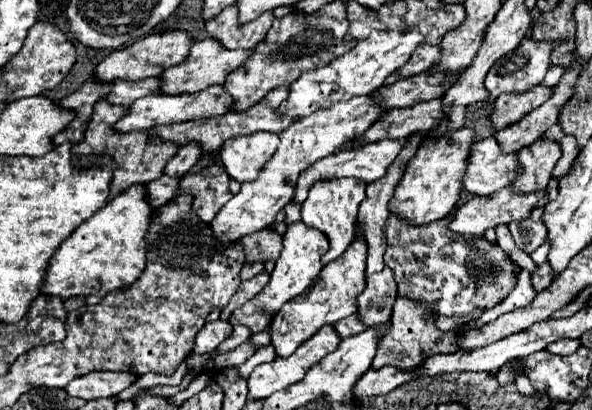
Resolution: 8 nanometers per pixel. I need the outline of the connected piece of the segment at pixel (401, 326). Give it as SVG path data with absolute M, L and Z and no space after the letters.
M396 298L394 312L392 312L392 326L388 334L380 340L378 352L374 356L372 368L382 366L396 366L400 370L414 370L424 358L432 354L446 354L456 352L456 334L454 332L440 332L434 322L434 312L428 306L420 306L408 298Z

